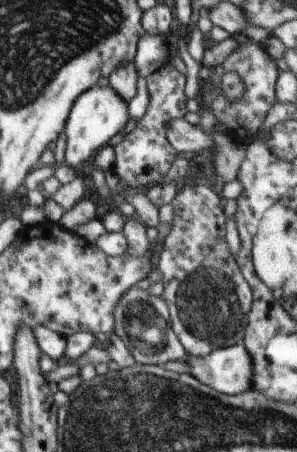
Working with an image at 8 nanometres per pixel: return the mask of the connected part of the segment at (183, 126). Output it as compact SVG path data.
M185 119L174 120L170 125L169 139L182 155L194 155L205 149L212 151L216 146L214 138L206 130Z

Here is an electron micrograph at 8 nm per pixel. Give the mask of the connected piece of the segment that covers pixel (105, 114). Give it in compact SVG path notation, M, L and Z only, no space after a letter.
M111 84L108 86L96 85L90 89L88 93L84 93L77 105L74 106L70 122L66 129L67 147L65 150L66 164L71 168L77 169L86 164L88 160L92 160L102 150L109 146L114 136L128 131L133 124L128 112L126 98L122 98L122 94L118 94L118 90L114 90Z

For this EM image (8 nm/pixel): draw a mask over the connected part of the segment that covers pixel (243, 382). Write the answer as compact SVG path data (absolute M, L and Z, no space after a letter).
M245 343L218 348L206 358L191 356L193 374L228 395L242 395L257 384L257 363Z

